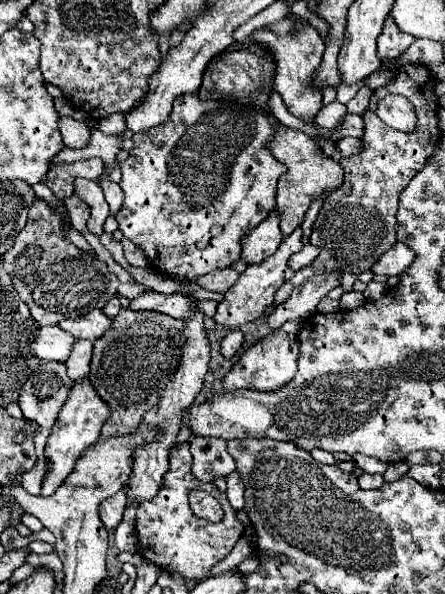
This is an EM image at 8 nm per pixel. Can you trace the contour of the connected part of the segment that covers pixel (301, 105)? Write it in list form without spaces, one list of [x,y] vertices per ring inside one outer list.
[[[302,26],[302,30],[290,38],[274,36],[272,32],[266,32],[266,30],[256,30],[252,36],[274,54],[274,60],[276,60],[274,90],[282,96],[288,112],[306,124],[314,124],[314,116],[324,106],[322,90],[314,84],[316,70],[320,68],[320,62],[324,56],[324,40],[318,36],[318,32],[312,26]]]

